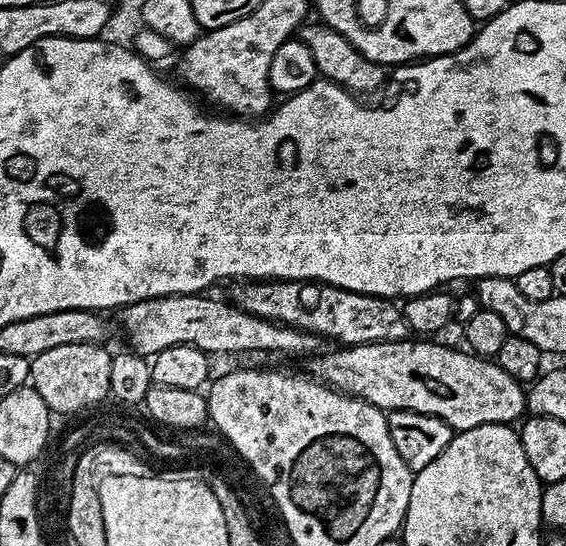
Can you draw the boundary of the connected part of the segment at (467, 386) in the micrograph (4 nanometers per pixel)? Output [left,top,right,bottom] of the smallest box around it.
[318,339,525,431]

